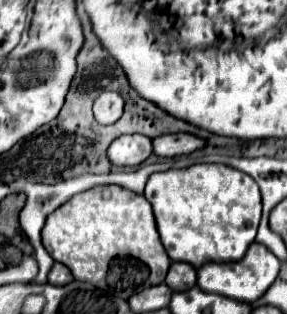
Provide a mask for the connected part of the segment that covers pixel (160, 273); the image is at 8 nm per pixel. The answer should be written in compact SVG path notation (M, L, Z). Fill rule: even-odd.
M99 186L59 206L43 226L43 246L55 262L65 264L75 280L113 290L121 298L161 284L171 266L161 244L151 204L121 186Z

